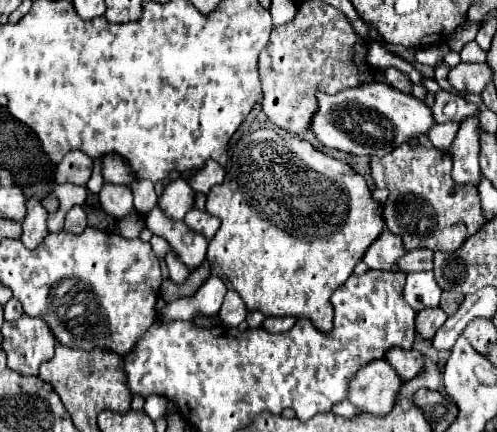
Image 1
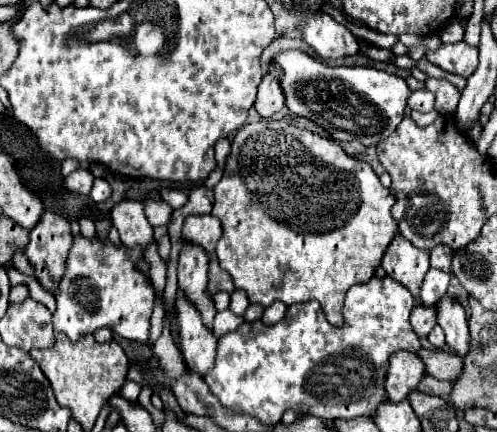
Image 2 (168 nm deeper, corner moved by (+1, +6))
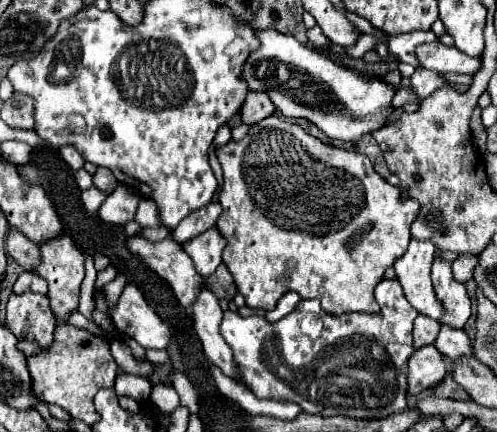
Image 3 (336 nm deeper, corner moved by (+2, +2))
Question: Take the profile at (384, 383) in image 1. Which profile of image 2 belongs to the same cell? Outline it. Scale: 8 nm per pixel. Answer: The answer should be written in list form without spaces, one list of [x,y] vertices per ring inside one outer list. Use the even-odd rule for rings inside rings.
[[[396,351],[390,357],[386,379],[384,379],[384,391],[390,403],[400,403],[408,397],[410,391],[416,389],[418,381],[424,377],[424,365],[422,361],[408,351]]]

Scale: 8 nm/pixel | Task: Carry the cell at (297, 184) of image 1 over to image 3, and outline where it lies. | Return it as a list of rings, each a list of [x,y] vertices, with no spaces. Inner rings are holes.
[[[269,115],[261,123],[253,125],[243,139],[229,141],[227,145],[219,147],[215,151],[215,155],[217,155],[219,165],[223,169],[223,189],[219,193],[219,203],[223,205],[223,213],[217,219],[217,229],[227,239],[227,247],[223,249],[223,263],[227,265],[231,275],[235,277],[237,289],[245,297],[245,303],[249,307],[261,307],[265,311],[271,311],[271,309],[275,309],[277,301],[285,293],[295,291],[303,299],[317,297],[321,301],[321,307],[331,315],[343,315],[349,311],[367,311],[367,313],[379,311],[379,305],[373,297],[373,291],[375,291],[377,283],[383,279],[385,269],[391,267],[399,257],[403,257],[403,253],[409,247],[411,223],[417,219],[417,213],[419,213],[417,201],[413,201],[413,199],[403,201],[401,189],[389,185],[381,175],[377,175],[371,161],[365,155],[355,153],[355,151],[347,151],[347,149],[339,149],[339,147],[331,147],[329,143],[323,143],[321,139],[305,133],[297,123],[291,123],[291,121],[277,117],[277,115]]]

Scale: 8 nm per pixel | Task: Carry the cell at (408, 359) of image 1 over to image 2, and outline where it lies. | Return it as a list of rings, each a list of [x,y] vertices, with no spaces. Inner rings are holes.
[[[420,349],[416,355],[418,355],[420,361],[424,363],[424,367],[426,367],[426,375],[432,375],[432,377],[436,377],[436,379],[454,381],[454,379],[462,373],[460,359],[458,359],[454,353]]]

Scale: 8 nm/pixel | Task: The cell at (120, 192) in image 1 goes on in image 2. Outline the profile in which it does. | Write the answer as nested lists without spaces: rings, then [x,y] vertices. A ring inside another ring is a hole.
[[[124,199],[116,203],[110,211],[112,225],[120,233],[120,241],[128,247],[142,245],[146,247],[150,241],[154,241],[152,225],[144,217],[144,205],[134,199]]]

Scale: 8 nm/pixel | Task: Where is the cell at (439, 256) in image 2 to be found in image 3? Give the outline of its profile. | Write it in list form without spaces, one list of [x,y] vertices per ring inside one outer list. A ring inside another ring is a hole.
[[[473,253],[459,255],[459,259],[453,261],[453,277],[457,281],[463,281],[463,283],[469,281],[473,277],[473,269],[477,267],[477,263],[479,263],[479,259]]]

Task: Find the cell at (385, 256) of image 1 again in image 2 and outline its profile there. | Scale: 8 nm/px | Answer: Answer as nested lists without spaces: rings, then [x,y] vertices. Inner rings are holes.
[[[396,235],[396,237],[392,239],[392,243],[386,247],[380,267],[382,267],[390,277],[394,277],[394,279],[400,281],[404,287],[408,287],[408,289],[412,291],[414,299],[420,301],[420,299],[418,299],[418,287],[420,287],[424,275],[426,275],[428,269],[430,269],[428,251],[416,249],[408,239]]]

